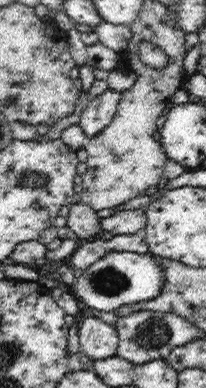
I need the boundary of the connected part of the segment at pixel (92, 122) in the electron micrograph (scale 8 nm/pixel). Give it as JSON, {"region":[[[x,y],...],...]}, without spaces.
{"region":[[[109,87],[103,93],[91,97],[79,122],[88,139],[103,132],[106,125],[111,123],[123,93],[124,91],[115,91]]]}

